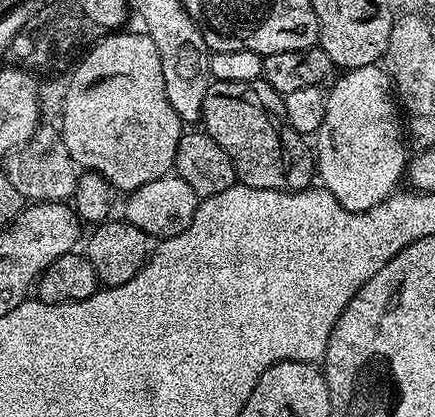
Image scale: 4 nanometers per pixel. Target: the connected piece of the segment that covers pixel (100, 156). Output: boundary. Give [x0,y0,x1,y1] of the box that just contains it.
[61,32,185,192]

